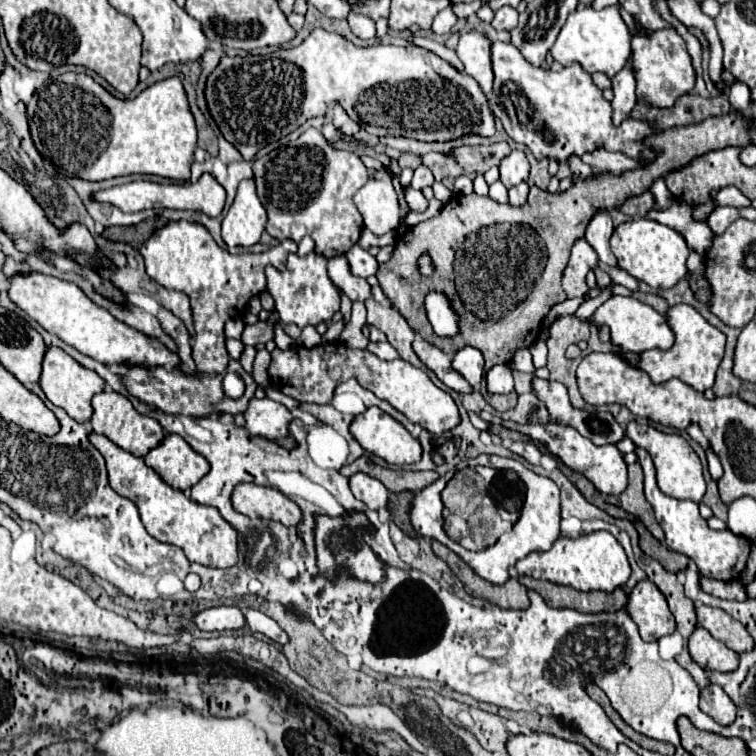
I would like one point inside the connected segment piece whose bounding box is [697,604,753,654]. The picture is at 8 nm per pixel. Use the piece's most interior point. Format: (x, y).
(721, 625)

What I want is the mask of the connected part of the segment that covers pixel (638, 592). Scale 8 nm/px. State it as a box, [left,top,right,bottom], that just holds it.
[627,580,675,642]

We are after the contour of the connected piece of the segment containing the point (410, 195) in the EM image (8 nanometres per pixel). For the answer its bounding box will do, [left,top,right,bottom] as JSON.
[405,188,427,212]

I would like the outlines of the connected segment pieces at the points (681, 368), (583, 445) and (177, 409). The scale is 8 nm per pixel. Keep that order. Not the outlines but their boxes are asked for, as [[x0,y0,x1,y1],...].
[[639,304,725,392],[479,412,627,496],[121,360,257,418]]

